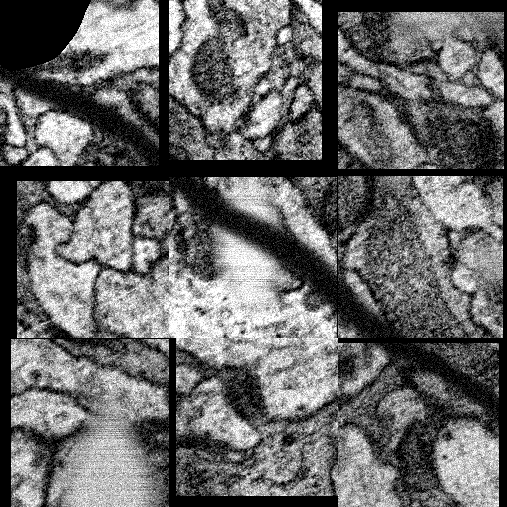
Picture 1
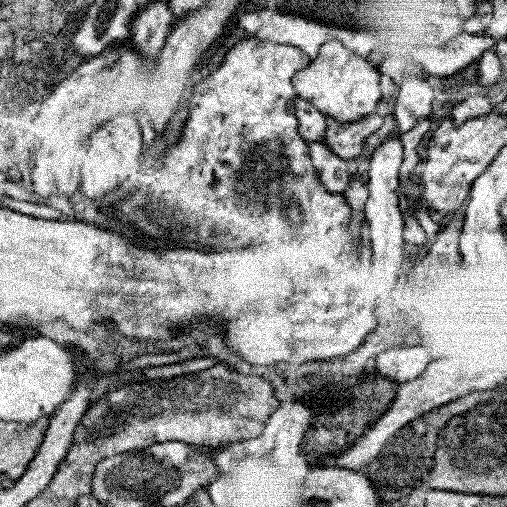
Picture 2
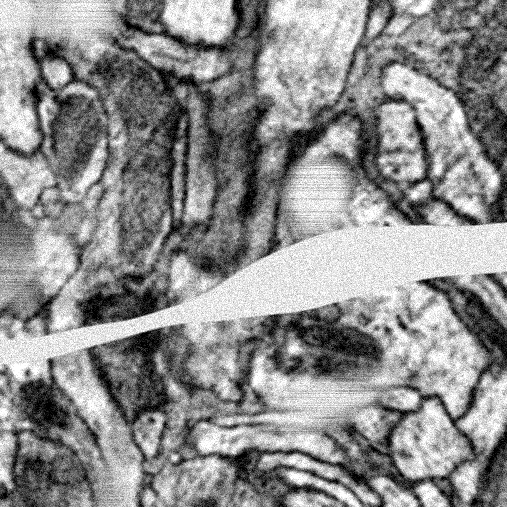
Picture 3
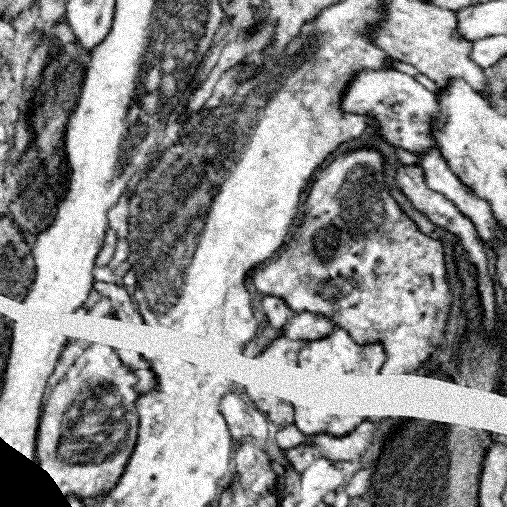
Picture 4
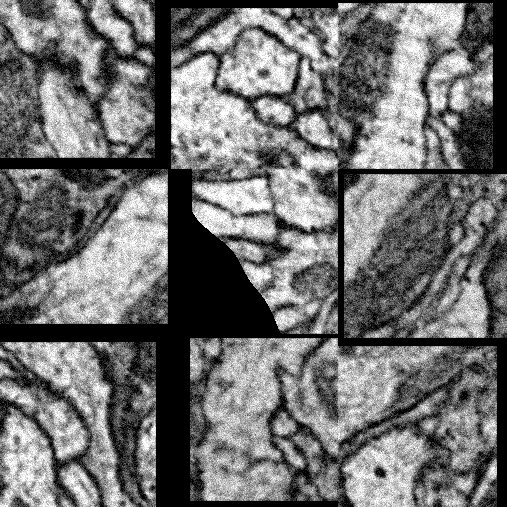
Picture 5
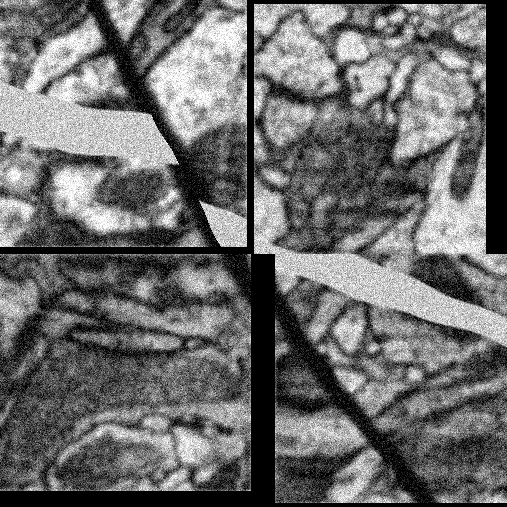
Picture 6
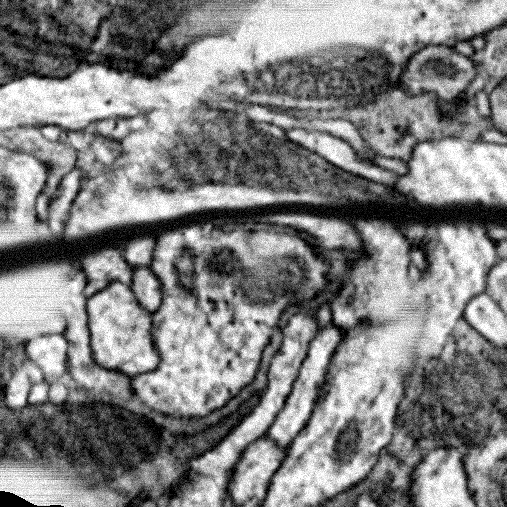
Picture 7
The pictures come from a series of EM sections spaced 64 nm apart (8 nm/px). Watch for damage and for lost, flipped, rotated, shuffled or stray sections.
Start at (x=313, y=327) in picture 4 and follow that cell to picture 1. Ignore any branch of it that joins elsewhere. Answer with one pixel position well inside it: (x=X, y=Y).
(x=146, y=252)

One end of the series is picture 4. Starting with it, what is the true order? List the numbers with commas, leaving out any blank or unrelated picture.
4, 7, 5, 2, 3, 6, 1

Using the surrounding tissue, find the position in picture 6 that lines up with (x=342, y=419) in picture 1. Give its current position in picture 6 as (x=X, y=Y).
(x=26, y=233)

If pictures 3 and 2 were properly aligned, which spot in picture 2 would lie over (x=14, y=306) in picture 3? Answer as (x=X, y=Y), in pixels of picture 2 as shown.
(x=332, y=506)

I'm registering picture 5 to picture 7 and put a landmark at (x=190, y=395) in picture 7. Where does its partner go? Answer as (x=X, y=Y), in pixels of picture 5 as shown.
(x=176, y=94)

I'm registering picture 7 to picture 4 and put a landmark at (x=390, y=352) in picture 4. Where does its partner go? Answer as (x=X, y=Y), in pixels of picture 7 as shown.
(x=153, y=373)

